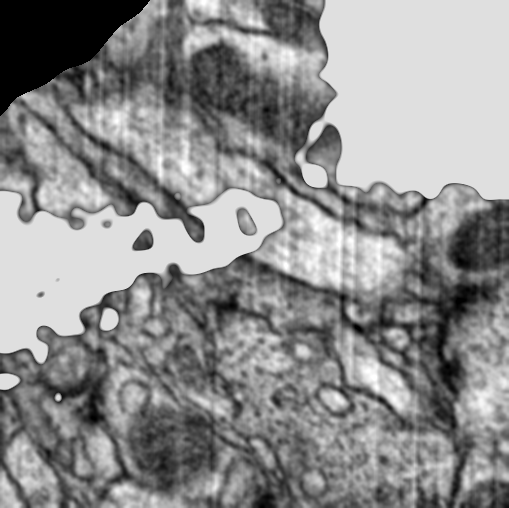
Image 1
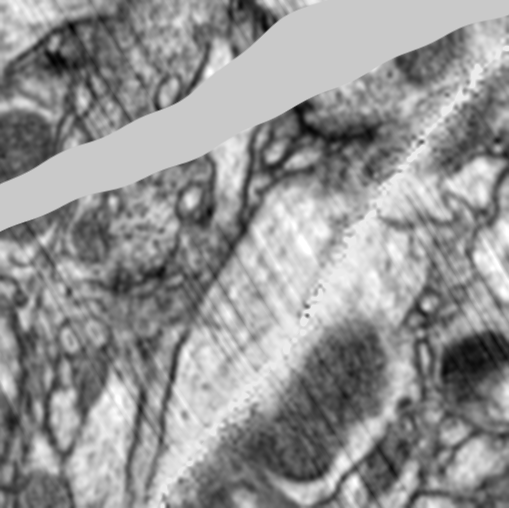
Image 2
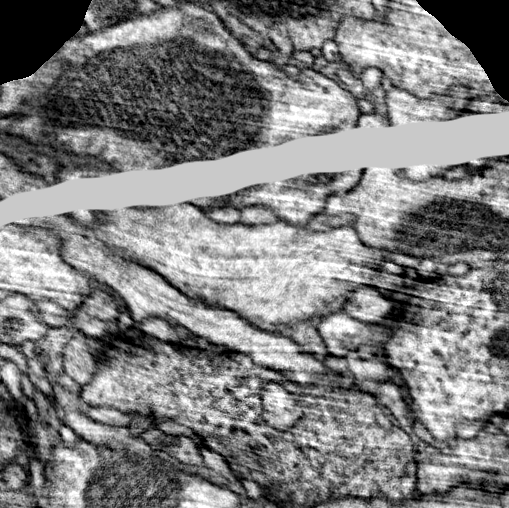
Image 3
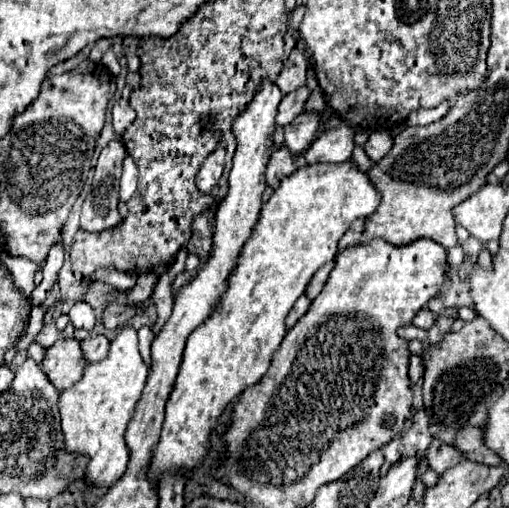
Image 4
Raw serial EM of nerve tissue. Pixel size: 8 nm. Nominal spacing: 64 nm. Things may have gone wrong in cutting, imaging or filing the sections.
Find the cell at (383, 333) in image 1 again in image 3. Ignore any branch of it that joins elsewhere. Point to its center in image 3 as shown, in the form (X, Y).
(342, 332)

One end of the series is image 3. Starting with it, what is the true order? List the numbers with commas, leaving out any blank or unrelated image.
3, 4, 2, 1

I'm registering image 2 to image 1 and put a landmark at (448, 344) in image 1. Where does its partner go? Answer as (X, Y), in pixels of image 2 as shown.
(312, 123)

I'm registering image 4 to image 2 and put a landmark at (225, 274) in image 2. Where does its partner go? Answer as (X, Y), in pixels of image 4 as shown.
(237, 257)

